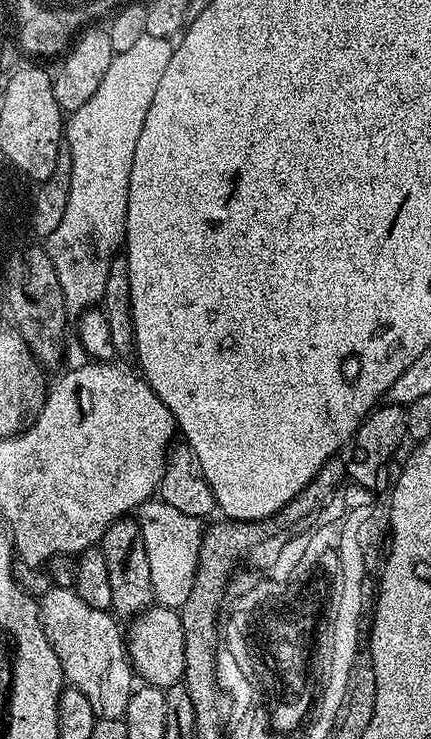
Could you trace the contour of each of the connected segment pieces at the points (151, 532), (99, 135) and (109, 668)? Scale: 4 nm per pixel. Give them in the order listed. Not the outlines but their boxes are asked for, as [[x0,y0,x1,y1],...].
[[138,498,206,610],[46,34,173,314],[38,587,134,719]]

